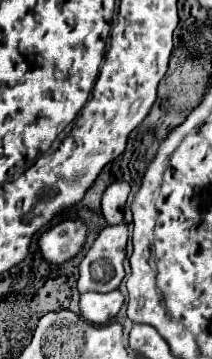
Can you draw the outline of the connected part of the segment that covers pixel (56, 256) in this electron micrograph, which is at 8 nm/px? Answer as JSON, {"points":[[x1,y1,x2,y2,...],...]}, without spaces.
{"points":[[66,220,44,232,38,240,40,252,48,262,62,264,80,252,86,238,86,224,80,220]]}

